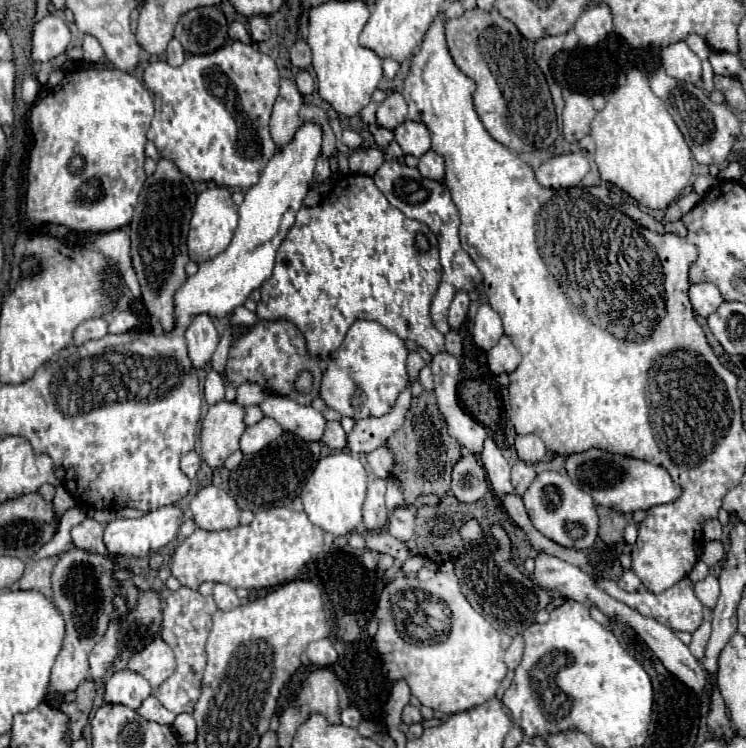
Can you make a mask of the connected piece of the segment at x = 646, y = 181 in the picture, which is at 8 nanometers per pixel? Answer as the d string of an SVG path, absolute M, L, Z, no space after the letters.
M632 68L626 84L616 87L590 124L596 142L596 164L602 180L628 192L640 206L664 210L676 200L692 178L692 152L672 120L666 104L652 92L648 74Z

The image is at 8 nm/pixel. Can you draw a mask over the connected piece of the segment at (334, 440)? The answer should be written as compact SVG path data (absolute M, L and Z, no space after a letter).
M326 422L322 442L332 450L342 450L346 446L346 434L344 434L340 422Z

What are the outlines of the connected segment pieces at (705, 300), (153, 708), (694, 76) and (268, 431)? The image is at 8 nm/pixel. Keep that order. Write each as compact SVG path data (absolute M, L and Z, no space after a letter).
M702 282L702 284L690 286L690 302L692 302L692 308L700 316L706 318L706 316L714 314L724 300L722 300L722 294L718 292L718 288L714 284Z
M148 696L148 698L142 702L138 714L140 714L144 720L148 720L148 722L156 722L156 724L164 724L164 726L172 726L174 720L176 720L176 714L168 712L168 710L158 702L156 696Z
M676 42L664 48L660 56L662 56L662 64L668 76L682 80L682 82L690 82L690 84L702 82L700 58L686 46L686 42Z
M262 418L260 422L256 422L254 426L248 426L246 432L242 434L240 440L240 450L244 454L254 454L260 452L262 448L266 448L272 440L276 440L282 434L282 428L276 420L272 418Z

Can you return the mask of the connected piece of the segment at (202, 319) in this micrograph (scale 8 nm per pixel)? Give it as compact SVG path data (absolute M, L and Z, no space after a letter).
M206 314L196 316L186 330L186 342L188 342L188 356L194 368L204 368L218 346L218 332L214 320Z

